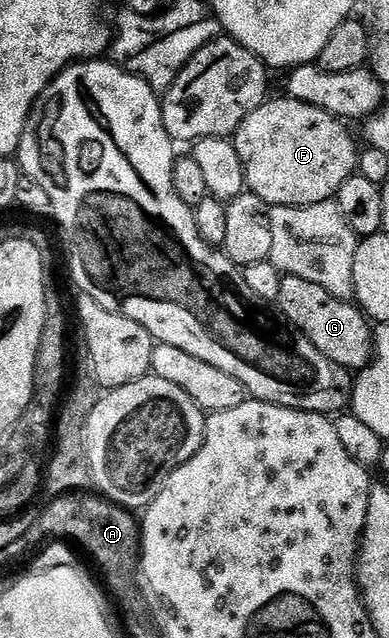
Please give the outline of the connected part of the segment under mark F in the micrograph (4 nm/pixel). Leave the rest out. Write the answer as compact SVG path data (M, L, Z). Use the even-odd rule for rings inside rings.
M281 95L278 101L266 100L264 105L260 105L243 119L231 138L243 163L248 192L263 199L270 207L314 205L334 200L339 187L343 187L343 183L347 183L347 179L358 172L359 145L353 142L352 135L341 125L344 124L327 111L288 95Z

